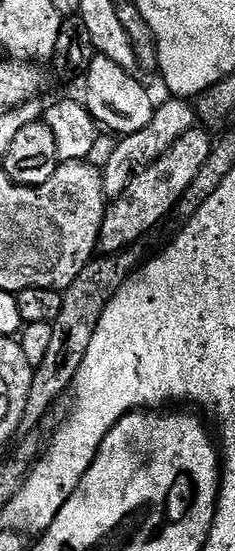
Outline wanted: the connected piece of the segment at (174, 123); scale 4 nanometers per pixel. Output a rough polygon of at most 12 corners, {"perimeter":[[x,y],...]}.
{"perimeter":[[166,100],[144,131],[125,134],[100,172],[107,198],[120,196],[184,131],[189,100]]}

